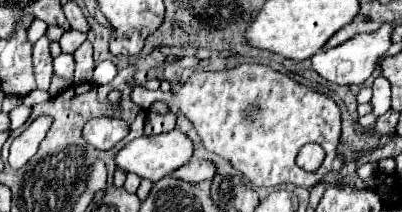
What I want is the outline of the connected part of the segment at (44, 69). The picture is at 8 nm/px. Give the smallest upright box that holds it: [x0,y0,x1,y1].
[32,35,52,91]

